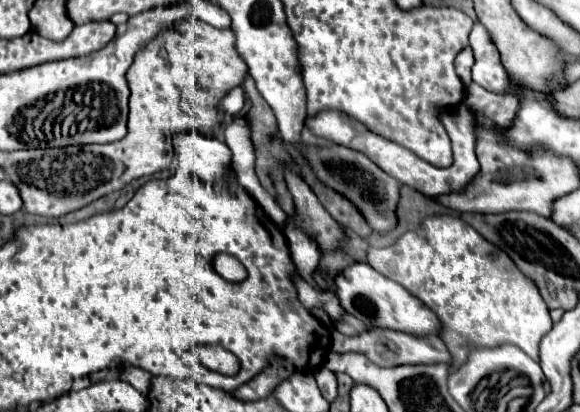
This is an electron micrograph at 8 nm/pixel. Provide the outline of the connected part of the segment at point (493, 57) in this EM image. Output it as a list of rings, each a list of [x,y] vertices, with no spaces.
[[[475,23],[471,29],[469,47],[473,49],[475,59],[472,80],[487,91],[503,93],[509,87],[509,77],[505,75],[505,67],[501,67],[499,51],[491,41],[489,31],[481,23]]]

